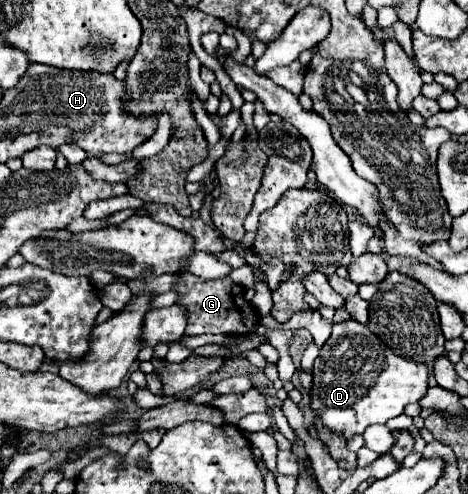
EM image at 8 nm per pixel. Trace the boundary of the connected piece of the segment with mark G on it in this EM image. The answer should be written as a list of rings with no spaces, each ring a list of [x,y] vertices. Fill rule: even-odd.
[[[183,274],[173,290],[179,292],[179,304],[189,308],[189,322],[185,336],[197,334],[251,334],[259,322],[253,306],[245,300],[245,290],[235,284],[229,276],[217,280],[205,280],[193,274]]]

